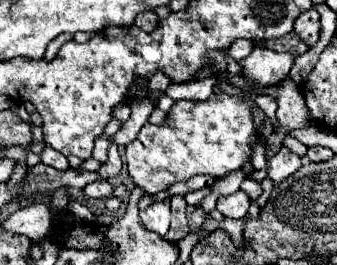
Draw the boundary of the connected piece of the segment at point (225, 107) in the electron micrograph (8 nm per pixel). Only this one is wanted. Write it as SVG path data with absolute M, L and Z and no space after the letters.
M225 92L211 94L205 102L189 102L189 100L177 100L175 106L169 110L169 118L165 124L145 124L139 132L139 136L127 144L127 168L133 178L133 182L143 188L147 194L157 194L167 190L175 182L189 180L191 176L205 174L223 178L231 170L239 170L251 156L251 142L259 136L255 132L253 120L251 120L251 100L245 98L233 98Z

